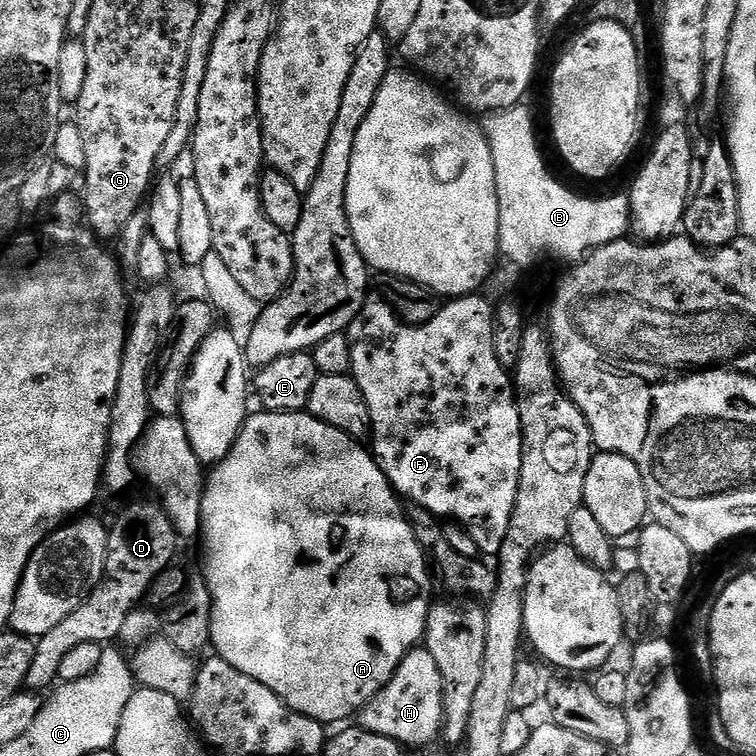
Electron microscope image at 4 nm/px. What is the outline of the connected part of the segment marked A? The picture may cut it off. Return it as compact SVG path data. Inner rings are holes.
M260 410L257 413L257 416L255 413L249 415L248 419L245 420L244 425L240 428L238 438L230 450L230 454L207 473L204 485L200 530L202 541L204 540L204 569L202 569L202 575L212 595L212 639L210 644L213 649L216 647L215 655L221 660L230 662L230 666L234 666L234 670L242 670L242 674L250 674L250 678L262 682L262 686L270 686L270 690L274 690L274 694L278 694L278 698L284 700L284 705L287 708L293 708L298 714L302 714L306 718L314 718L325 726L331 726L331 724L336 723L336 725L339 725L341 722L351 721L348 720L351 716L353 719L360 709L368 705L370 698L374 698L374 694L378 694L378 690L382 690L386 686L386 682L390 682L390 678L396 672L396 668L402 662L405 654L423 641L428 609L434 600L434 597L432 597L433 577L430 575L430 564L425 557L424 551L420 549L420 543L414 538L412 525L408 523L405 509L403 507L400 509L401 501L398 499L397 493L392 485L388 483L388 479L384 477L382 469L376 465L375 456L372 455L371 451L361 441L353 440L352 437L345 434L342 430L338 430L334 426L330 426L326 422L308 415L307 411L265 412Z

